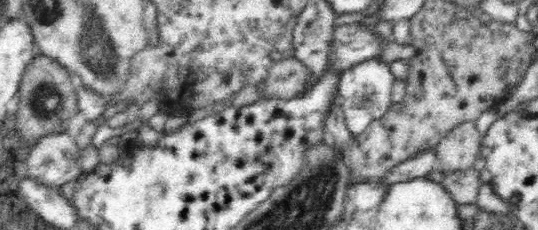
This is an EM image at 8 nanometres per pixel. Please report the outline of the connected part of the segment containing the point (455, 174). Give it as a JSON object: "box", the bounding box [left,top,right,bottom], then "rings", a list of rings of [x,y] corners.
{"box":[441,168,481,205],"rings":[[[474,168],[463,170],[445,170],[445,178],[441,186],[451,194],[455,203],[459,205],[476,204],[478,200],[474,197],[479,192],[481,185],[479,172]]]}

